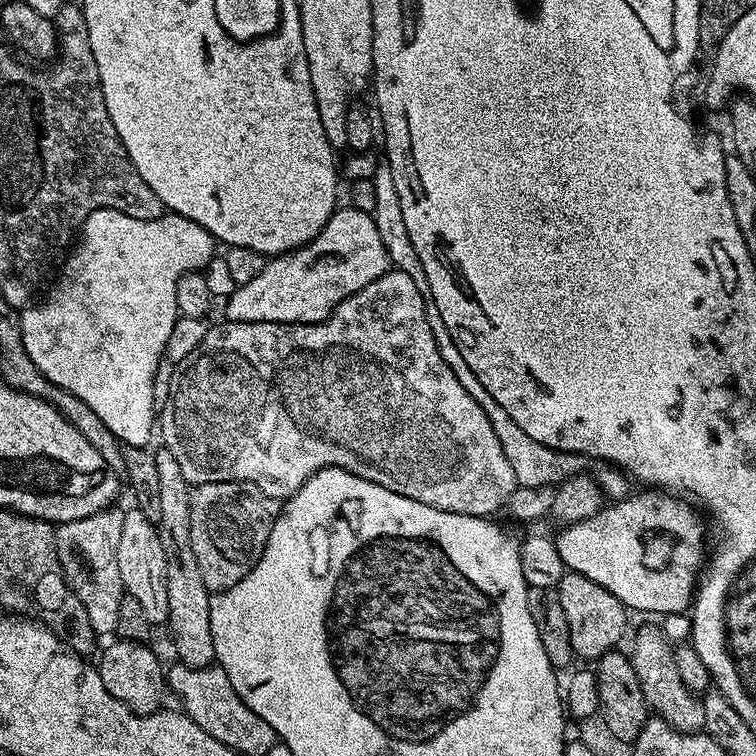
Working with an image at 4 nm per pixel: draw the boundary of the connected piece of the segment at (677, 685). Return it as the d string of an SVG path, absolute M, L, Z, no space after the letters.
M642 629L632 644L630 659L634 666L634 674L638 674L638 682L642 682L642 694L653 713L667 721L672 728L679 729L680 732L691 734L703 729L706 718L704 701L697 693L690 691L686 682L682 682L674 644L664 637L662 629Z

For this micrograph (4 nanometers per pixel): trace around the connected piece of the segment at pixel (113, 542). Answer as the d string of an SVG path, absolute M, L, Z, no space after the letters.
M113 506L74 522L55 525L56 553L60 568L69 586L78 594L78 602L86 606L86 618L98 634L115 633L118 626L118 606L126 595L118 574L118 541L122 535L124 512Z

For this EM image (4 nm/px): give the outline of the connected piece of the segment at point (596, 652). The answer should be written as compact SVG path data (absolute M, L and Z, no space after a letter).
M568 570L560 579L556 593L566 613L566 623L570 626L570 646L577 657L585 656L588 662L595 662L601 654L613 651L619 645L616 643L624 636L629 613L624 603L614 598L614 594L610 594L610 590L606 590L599 579Z

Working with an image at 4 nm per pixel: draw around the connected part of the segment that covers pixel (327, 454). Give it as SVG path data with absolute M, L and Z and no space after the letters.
M389 270L384 272L374 280L367 284L364 288L358 290L353 296L347 296L343 302L333 308L331 314L319 323L311 324L283 324L282 322L244 322L242 320L225 319L224 324L212 324L208 329L206 338L202 338L202 342L198 342L198 346L190 354L186 354L186 358L175 361L172 377L168 380L168 401L163 401L162 411L158 416L158 436L162 439L163 447L170 450L170 454L174 454L175 460L178 462L179 468L182 470L182 478L186 478L189 486L197 484L205 484L206 482L226 482L227 480L238 480L245 484L253 484L258 486L258 490L262 490L273 501L284 502L288 497L293 496L299 488L302 487L308 479L316 472L322 471L323 468L344 468L348 472L353 472L355 476L366 478L370 482L380 484L384 488L389 488L392 492L397 492L403 496L414 498L423 504L429 504L435 508L441 508L447 512L457 512L458 514L466 514L467 516L491 517L492 512L496 512L505 507L508 503L509 496L518 487L514 478L514 470L510 466L510 458L506 458L506 450L502 450L502 442L498 442L498 434L494 434L494 426L490 422L490 418L482 410L482 406L474 399L466 390L466 386L462 386L462 382L458 382L458 378L454 374L454 370L442 358L438 342L434 338L434 334L430 330L430 322L426 318L426 306L424 305L424 292L418 283L416 276L411 276L399 270Z

